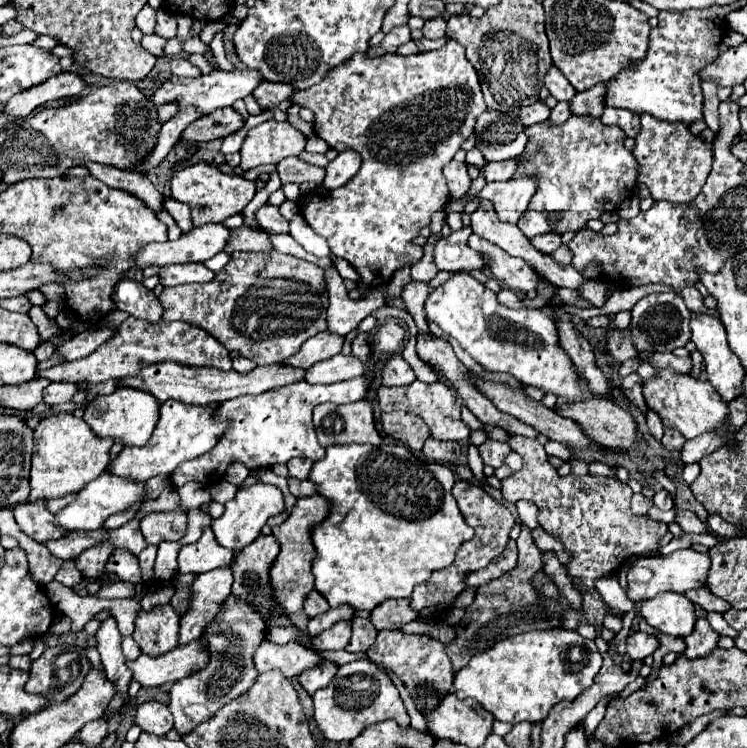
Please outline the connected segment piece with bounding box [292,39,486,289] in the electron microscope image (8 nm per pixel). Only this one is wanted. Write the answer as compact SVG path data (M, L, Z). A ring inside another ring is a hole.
M448 39L446 47L438 51L408 57L398 53L382 57L354 53L348 61L344 61L344 65L330 69L320 85L294 91L292 103L310 109L316 115L314 131L332 149L354 149L362 157L360 171L344 187L330 193L330 203L328 199L316 199L314 193L300 197L306 223L328 241L330 251L336 257L346 259L360 273L362 283L372 289L388 283L394 271L404 263L420 261L422 247L412 245L412 239L422 227L428 227L432 215L444 211L450 201L442 167L452 161L460 145L474 133L476 117L486 111L476 69L468 63L464 47L452 39Z

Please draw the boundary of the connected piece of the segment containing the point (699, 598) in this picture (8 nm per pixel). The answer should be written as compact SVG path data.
M700 587L696 589L696 599L692 599L696 605L700 605L704 611L718 611L724 613L730 609L730 605L726 601L720 601L720 597L716 597L708 587Z

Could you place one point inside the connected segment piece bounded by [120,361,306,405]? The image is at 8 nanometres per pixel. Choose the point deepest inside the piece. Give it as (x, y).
(165, 380)

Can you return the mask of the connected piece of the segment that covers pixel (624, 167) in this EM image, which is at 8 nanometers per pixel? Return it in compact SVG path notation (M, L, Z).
M570 117L564 121L564 125L552 125L552 121L542 121L536 125L526 127L528 133L528 145L524 153L520 155L518 169L512 179L516 177L532 177L536 181L536 193L530 199L528 211L524 213L522 221L518 221L518 227L522 233L526 233L528 239L544 233L566 233L566 231L580 231L586 227L588 221L598 219L606 211L616 211L620 207L620 201L624 197L630 197L630 193L636 187L638 179L638 163L624 147L626 133L620 127L608 127L600 121L600 117Z

